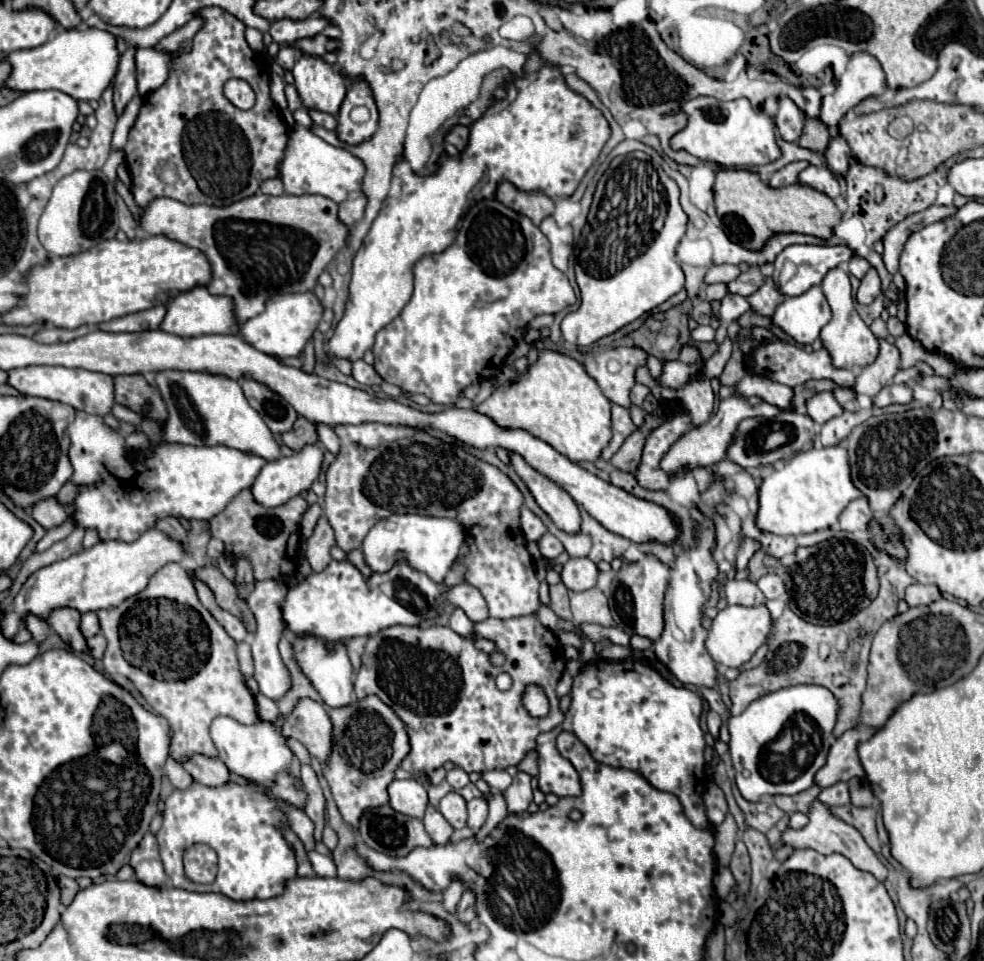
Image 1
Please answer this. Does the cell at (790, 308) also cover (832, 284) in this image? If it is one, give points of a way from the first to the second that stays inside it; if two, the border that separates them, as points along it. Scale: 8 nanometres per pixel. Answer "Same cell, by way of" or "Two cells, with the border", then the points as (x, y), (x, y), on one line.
Two cells, with the border (820, 286), (829, 304), (830, 312), (832, 312), (831, 320), (821, 329), (820, 338)

